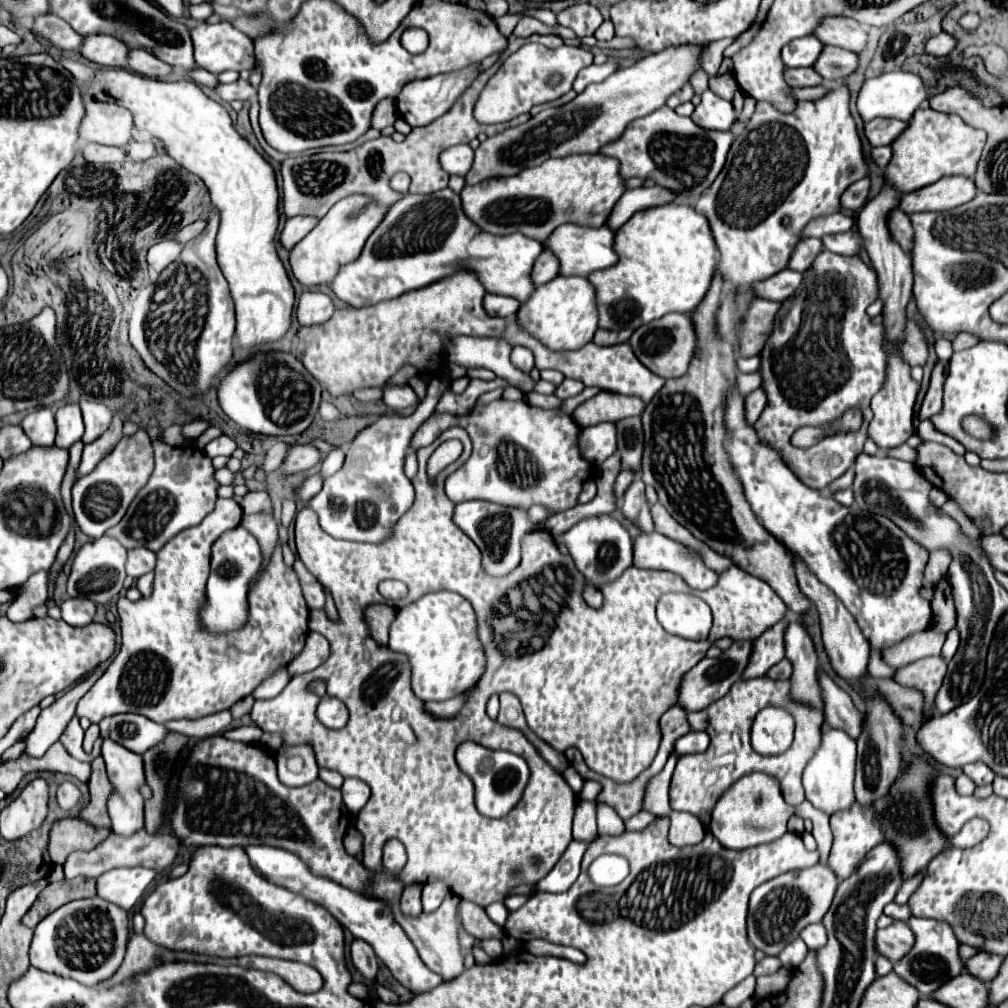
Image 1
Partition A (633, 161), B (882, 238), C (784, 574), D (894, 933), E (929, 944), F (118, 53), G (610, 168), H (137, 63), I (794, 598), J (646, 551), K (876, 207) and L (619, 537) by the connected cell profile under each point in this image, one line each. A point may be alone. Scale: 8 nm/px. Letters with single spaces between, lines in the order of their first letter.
A
B K
C I
D
E
F
G
H
J
L

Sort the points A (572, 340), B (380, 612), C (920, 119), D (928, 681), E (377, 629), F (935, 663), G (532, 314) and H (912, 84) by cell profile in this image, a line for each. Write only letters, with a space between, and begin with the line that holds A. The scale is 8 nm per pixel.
A G
B E
C
D F
H

